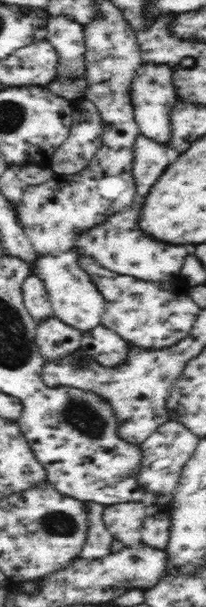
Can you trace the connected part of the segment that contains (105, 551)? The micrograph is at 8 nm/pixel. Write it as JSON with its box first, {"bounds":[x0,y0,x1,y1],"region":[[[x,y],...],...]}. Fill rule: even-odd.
{"bounds":[79,502,114,559],"region":[[[85,502],[87,516],[89,516],[89,531],[85,545],[79,553],[83,559],[101,559],[111,554],[111,543],[114,537],[104,524],[102,515],[105,505],[100,503]]]}

